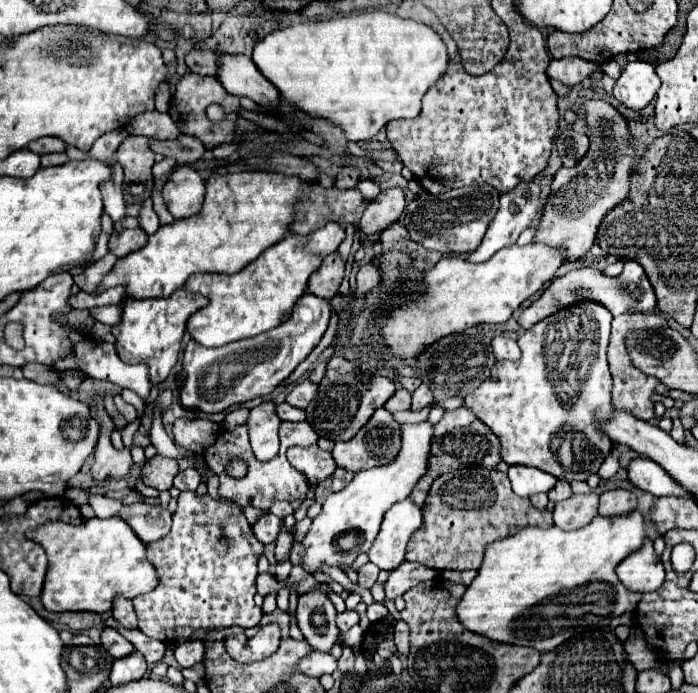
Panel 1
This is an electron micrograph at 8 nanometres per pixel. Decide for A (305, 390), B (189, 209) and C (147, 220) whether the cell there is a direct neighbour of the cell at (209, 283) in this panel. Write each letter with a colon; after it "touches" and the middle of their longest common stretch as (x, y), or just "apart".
A: apart
B: apart
C: apart

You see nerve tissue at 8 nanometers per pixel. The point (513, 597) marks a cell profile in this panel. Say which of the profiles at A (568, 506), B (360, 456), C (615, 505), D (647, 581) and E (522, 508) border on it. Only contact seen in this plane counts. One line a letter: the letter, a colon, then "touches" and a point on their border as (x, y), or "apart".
A: touches (575, 529)
B: apart
C: touches (616, 515)
D: touches (618, 564)
E: touches (508, 536)

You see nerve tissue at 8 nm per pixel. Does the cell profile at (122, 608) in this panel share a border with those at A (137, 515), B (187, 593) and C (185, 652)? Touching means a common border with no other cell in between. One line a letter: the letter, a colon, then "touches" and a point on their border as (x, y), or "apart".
A: apart
B: touches (135, 613)
C: apart

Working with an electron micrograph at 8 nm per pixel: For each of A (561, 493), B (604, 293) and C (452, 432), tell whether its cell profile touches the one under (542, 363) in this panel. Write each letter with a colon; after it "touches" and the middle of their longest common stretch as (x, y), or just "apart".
A: touches (564, 479)
B: touches (573, 305)
C: touches (486, 427)

